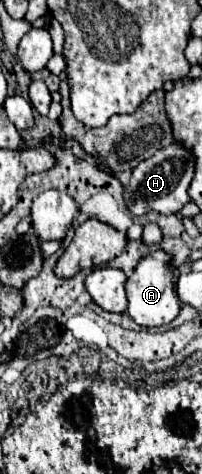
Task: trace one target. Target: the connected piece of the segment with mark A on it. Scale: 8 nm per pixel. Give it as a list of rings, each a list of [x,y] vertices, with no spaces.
[[[159,249],[141,257],[133,275],[127,279],[127,285],[125,285],[127,299],[129,299],[127,313],[133,317],[133,321],[143,327],[159,327],[159,325],[171,323],[181,311],[181,301],[177,299],[175,283],[177,283],[177,275],[173,267],[173,257],[169,253]]]

